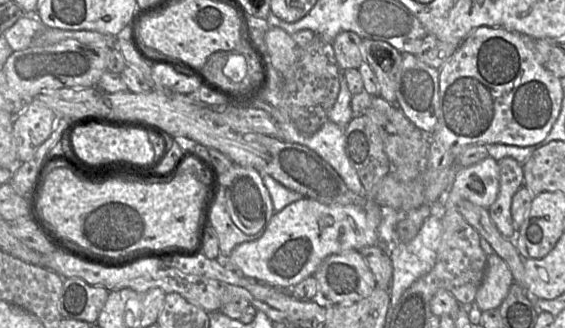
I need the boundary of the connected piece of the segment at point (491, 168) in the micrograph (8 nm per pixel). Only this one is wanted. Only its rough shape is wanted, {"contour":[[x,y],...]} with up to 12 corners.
{"contour":[[498,162],[460,168],[437,201],[488,208],[498,196]]}

